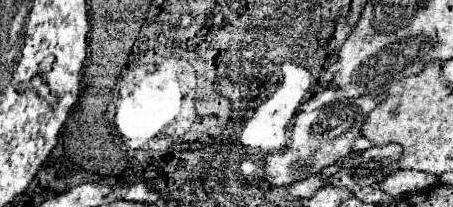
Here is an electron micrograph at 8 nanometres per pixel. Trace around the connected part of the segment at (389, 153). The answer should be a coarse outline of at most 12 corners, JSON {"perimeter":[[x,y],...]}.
{"perimeter":[[373,146],[347,158],[331,184],[375,186],[399,170],[403,146]]}

